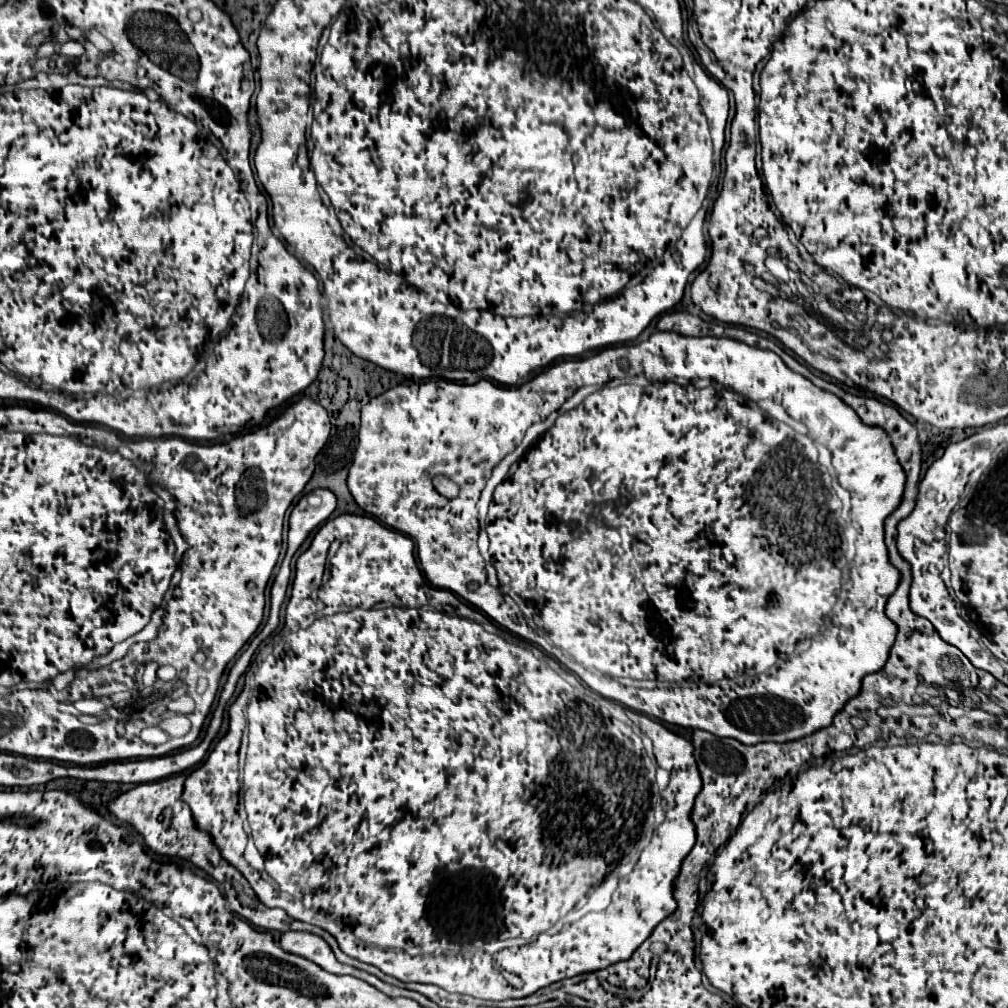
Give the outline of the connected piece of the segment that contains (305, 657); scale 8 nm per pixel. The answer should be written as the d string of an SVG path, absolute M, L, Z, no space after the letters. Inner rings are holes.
M341 514L335 520L327 520L317 530L309 550L297 558L293 590L291 590L291 598L285 610L285 628L275 638L273 652L257 666L253 674L255 684L253 688L249 688L251 692L247 692L249 696L241 692L237 700L231 704L229 732L217 742L213 752L207 756L207 760L189 774L185 782L183 800L187 800L187 804L191 806L191 812L199 828L215 836L215 844L219 844L223 858L229 864L233 864L237 870L243 872L243 876L255 890L257 898L265 906L283 908L291 918L327 930L329 934L337 938L339 948L347 956L373 964L385 974L395 976L401 982L435 984L447 992L469 994L475 998L489 998L489 1000L507 1000L507 998L525 998L537 992L539 988L545 988L563 978L573 978L577 974L595 972L615 962L629 960L631 954L647 940L653 928L675 910L677 902L673 898L673 880L679 872L679 864L683 862L683 858L695 844L695 828L689 816L691 816L693 802L701 790L701 776L695 768L693 748L689 740L673 734L663 724L659 724L657 720L651 720L645 714L625 710L627 718L635 722L641 728L641 732L645 732L651 738L654 744L654 757L659 760L659 766L671 774L671 782L663 792L665 820L657 826L652 839L651 834L647 834L647 842L651 841L649 846L643 850L645 842L641 840L645 836L647 816L651 810L655 768L649 764L645 756L645 748L643 748L639 734L635 734L631 726L627 726L625 722L615 720L611 714L605 714L603 706L609 706L607 700L603 700L603 704L595 704L595 692L591 688L583 684L571 684L561 674L557 674L551 666L547 666L543 660L535 658L531 650L517 646L517 644L509 644L497 634L485 632L481 624L491 626L491 622L481 612L461 602L455 594L447 590L431 588L427 584L425 576L417 568L417 562L413 556L413 542L407 536L381 526L371 516ZM333 542L337 542L337 552L329 558L329 548ZM327 566L329 566L329 580L323 584L323 574ZM381 602L395 604L395 606L379 608L379 610L373 608L375 604L381 604ZM417 604L441 608L443 612L417 608ZM325 606L337 606L339 610L347 610L347 612L337 612L335 616L313 618L313 614ZM469 620L475 620L479 624L469 622ZM245 706L247 706L247 726L249 726L249 752L247 752L245 778L243 778L243 790L245 790L243 800L245 800L245 812L249 814L251 836L253 836L257 850L261 852L265 860L265 876L269 880L243 860L243 850L247 846L249 834L245 832L247 828L243 828L244 818L247 817L241 815L242 800L237 760L239 760L239 746L241 746L246 728ZM469 714L475 714L475 720L467 720ZM599 760L605 760L607 766L619 766L615 772L617 806L611 806L611 798L615 796L615 784L605 782L605 764L599 764ZM605 806L611 806L611 824L597 824L597 822L605 822ZM579 824L583 824L583 832L593 830L595 828L593 824L597 824L597 836L601 838L605 836L605 838L599 840L595 846L587 846L585 842L579 842L579 838L575 836L575 832L579 832ZM575 846L587 846L587 856L593 856L593 858L575 856L575 852L571 852L571 848ZM615 852L617 854L623 852L623 855L616 866L610 868L607 862L613 860ZM507 912L511 912L511 924L507 924L507 920L499 920L499 916L507 916ZM503 970L517 976L521 982L503 982Z

